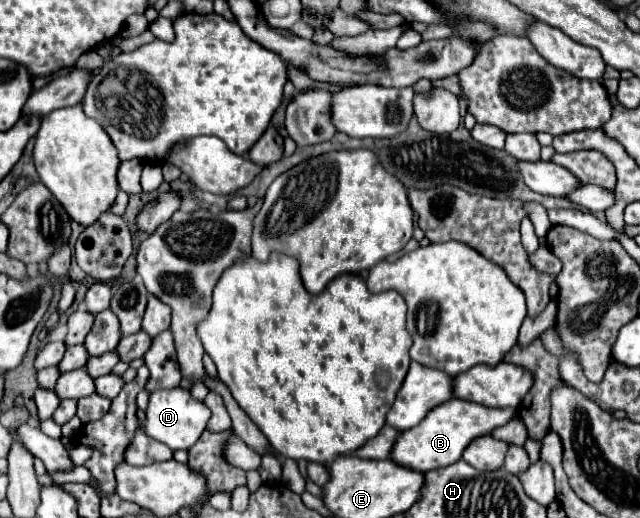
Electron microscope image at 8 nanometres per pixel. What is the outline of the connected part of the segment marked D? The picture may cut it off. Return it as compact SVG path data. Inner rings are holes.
M170 388L170 390L156 390L150 394L150 404L146 408L146 424L144 430L158 442L164 442L172 450L188 450L200 434L206 430L206 422L210 420L210 408L202 400L196 400L190 390L186 388Z

